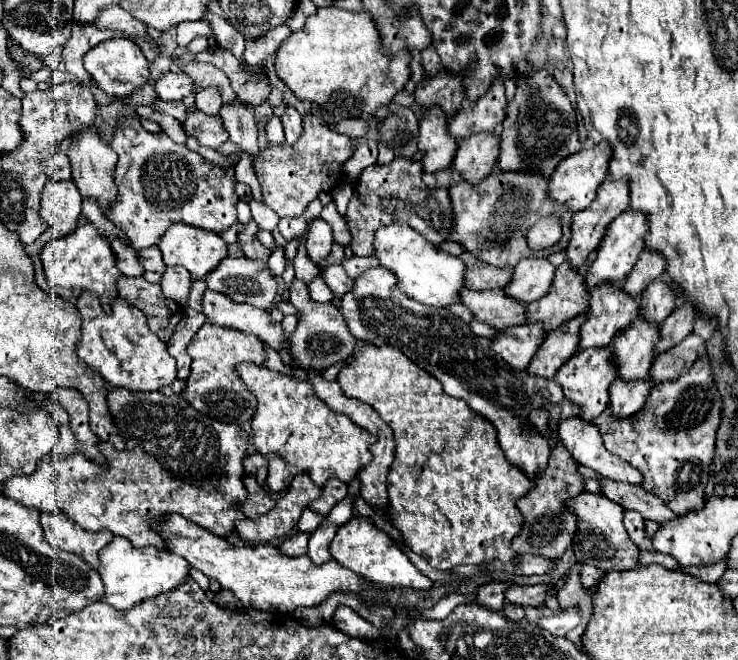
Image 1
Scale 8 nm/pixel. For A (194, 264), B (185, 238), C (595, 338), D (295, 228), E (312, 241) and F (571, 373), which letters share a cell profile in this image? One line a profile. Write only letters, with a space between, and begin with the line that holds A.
A B
C
D
E
F

